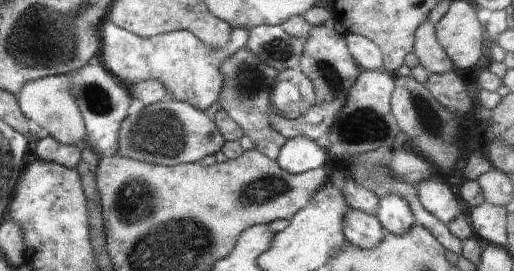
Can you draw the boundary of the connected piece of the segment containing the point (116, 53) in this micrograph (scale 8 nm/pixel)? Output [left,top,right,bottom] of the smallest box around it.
[98,22,249,111]

